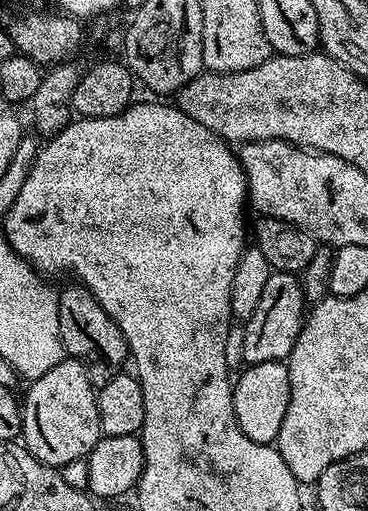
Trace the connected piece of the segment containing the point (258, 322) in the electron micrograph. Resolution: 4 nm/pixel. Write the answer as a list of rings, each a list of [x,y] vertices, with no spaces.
[[[273,271],[260,294],[259,305],[254,307],[249,319],[244,320],[242,360],[249,365],[288,360],[301,326],[305,324],[306,314],[307,304],[300,278],[291,271]]]

